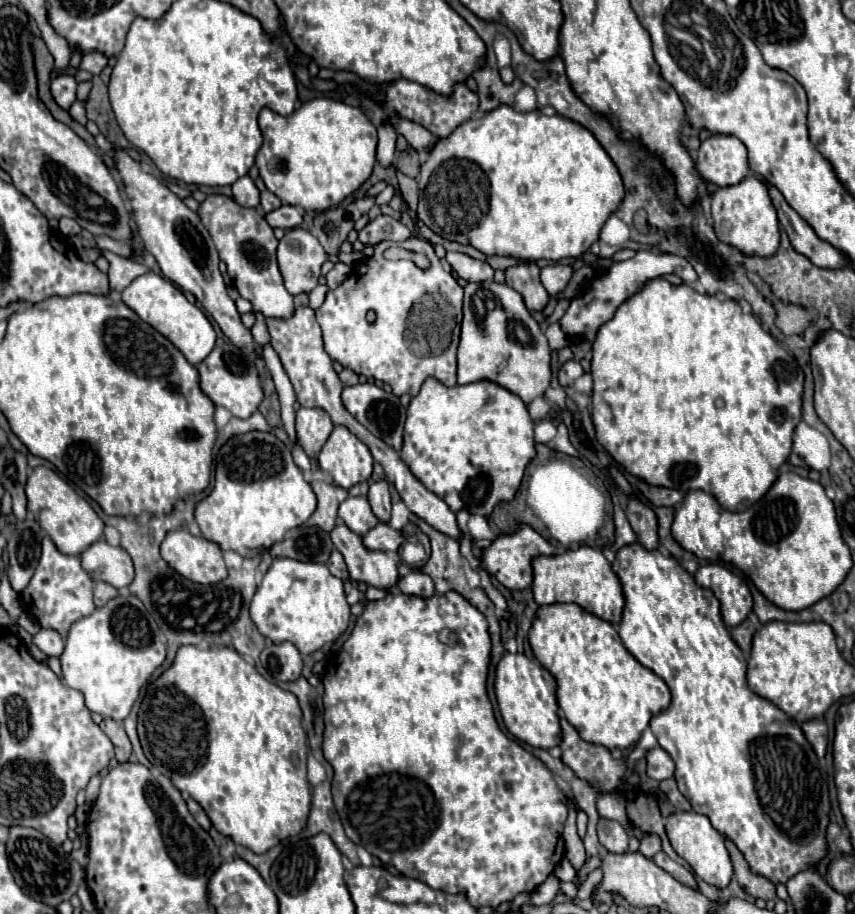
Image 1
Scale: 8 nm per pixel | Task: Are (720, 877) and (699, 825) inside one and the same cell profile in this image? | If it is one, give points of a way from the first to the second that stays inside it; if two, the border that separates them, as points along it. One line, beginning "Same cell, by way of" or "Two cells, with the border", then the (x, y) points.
Same cell, by way of (723, 868), (718, 860)

